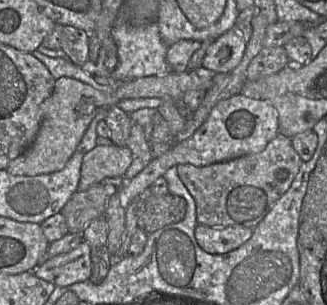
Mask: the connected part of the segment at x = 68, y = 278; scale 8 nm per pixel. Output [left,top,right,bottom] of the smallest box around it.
[34,240,91,287]

